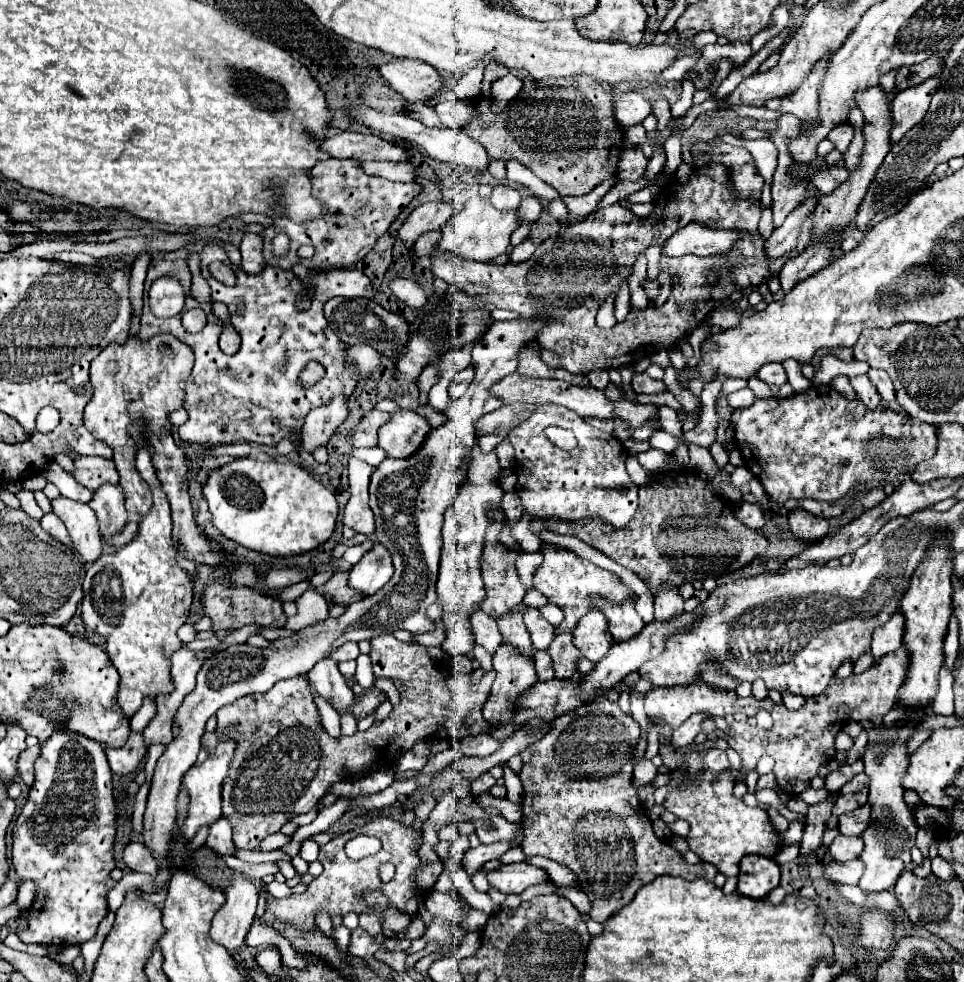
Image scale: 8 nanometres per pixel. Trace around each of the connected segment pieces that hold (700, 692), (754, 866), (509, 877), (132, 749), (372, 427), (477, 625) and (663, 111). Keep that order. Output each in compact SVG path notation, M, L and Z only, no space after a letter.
M680 685L680 687L672 687L672 689L650 689L644 695L644 703L646 703L646 713L648 719L658 719L658 721L668 721L668 725L680 727L690 715L694 713L706 713L708 717L730 717L736 713L744 713L744 715L756 715L756 699L744 697L740 699L734 691L722 691L722 689L712 689L708 685Z
M746 855L740 863L738 893L752 897L756 901L766 899L766 895L780 885L780 867L774 859L760 855Z
M526 861L514 863L514 865L502 865L494 871L490 871L486 877L488 877L490 887L498 889L504 895L510 895L510 893L520 895L526 887L548 881L548 875L544 869L534 867Z
M130 731L128 741L122 747L106 747L106 755L108 755L108 761L110 761L112 773L122 775L122 777L132 775L146 755L144 735Z
M376 409L366 411L352 431L352 445L360 445L360 447L376 445L376 431L380 423L384 423L386 419L388 419L388 413L382 413Z
M476 611L476 615L472 619L474 619L472 629L474 629L476 643L480 643L486 651L494 653L502 643L502 637L500 637L496 621L492 617L484 617L482 611Z
M664 101L664 103L650 103L652 105L652 115L658 119L658 127L656 131L664 131L672 119L672 113L670 113L670 103Z

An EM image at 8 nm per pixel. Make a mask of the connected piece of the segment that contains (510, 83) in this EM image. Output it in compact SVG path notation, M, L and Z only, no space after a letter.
M506 75L500 77L498 81L492 83L492 99L490 99L490 109L494 113L502 113L510 99L520 93L523 86L522 79L516 75Z

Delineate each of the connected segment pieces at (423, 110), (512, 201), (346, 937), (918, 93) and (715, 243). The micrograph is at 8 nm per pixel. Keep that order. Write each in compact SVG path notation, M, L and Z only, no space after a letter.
M406 101L406 107L408 107L408 115L416 117L416 119L422 121L424 125L428 125L428 127L438 127L438 129L444 129L444 127L446 127L446 125L440 121L440 117L436 115L434 107L422 105L422 103L410 103L410 101Z
M498 183L498 185L494 185L494 189L492 189L490 201L492 201L492 205L494 205L496 209L500 209L500 211L504 211L504 209L518 209L518 205L520 205L520 191L518 191L518 187L514 187L514 185Z
M342 925L340 929L334 929L332 933L334 933L334 941L336 941L338 949L340 949L342 953L346 953L346 951L348 951L348 943L350 943L350 929Z
M934 75L916 87L908 87L900 91L892 101L892 119L894 127L890 133L892 141L900 141L914 125L918 125L930 105L932 95L940 87L940 77Z
M688 223L684 229L678 229L662 247L662 255L680 257L680 255L698 255L714 257L720 253L730 253L732 245L744 237L746 231L738 229L708 229L700 223Z

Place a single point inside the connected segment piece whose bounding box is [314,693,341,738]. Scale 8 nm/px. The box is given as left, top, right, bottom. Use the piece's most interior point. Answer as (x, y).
(330, 718)

